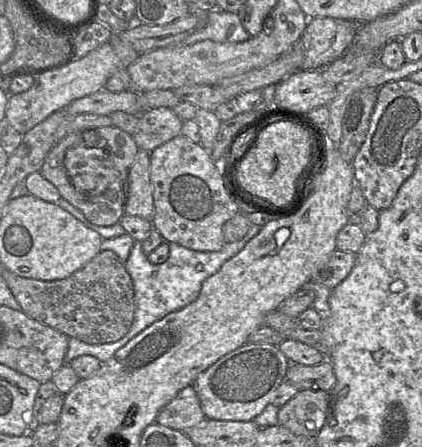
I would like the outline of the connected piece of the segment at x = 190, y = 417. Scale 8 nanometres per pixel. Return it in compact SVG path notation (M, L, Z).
M192 384L180 390L156 417L158 424L179 431L185 431L205 420L200 400Z

